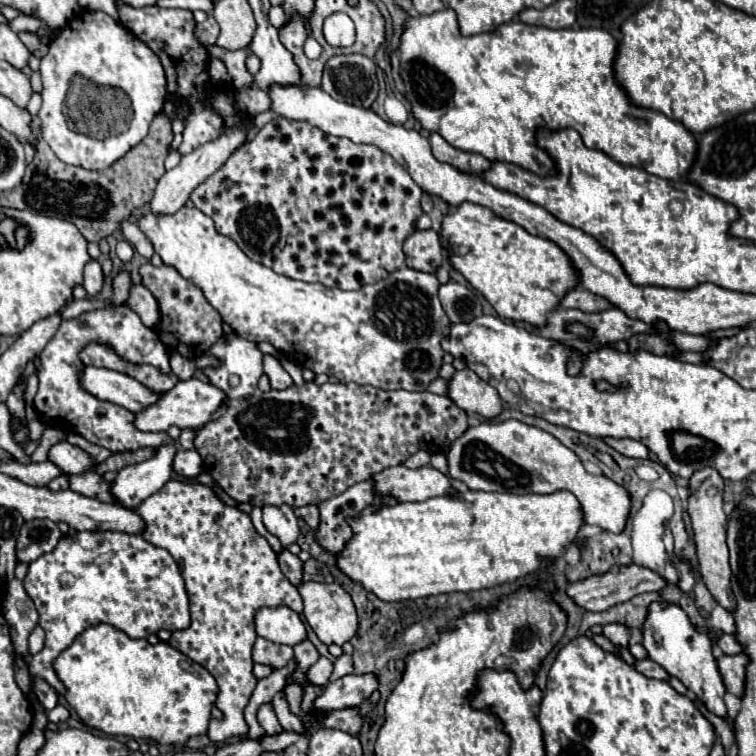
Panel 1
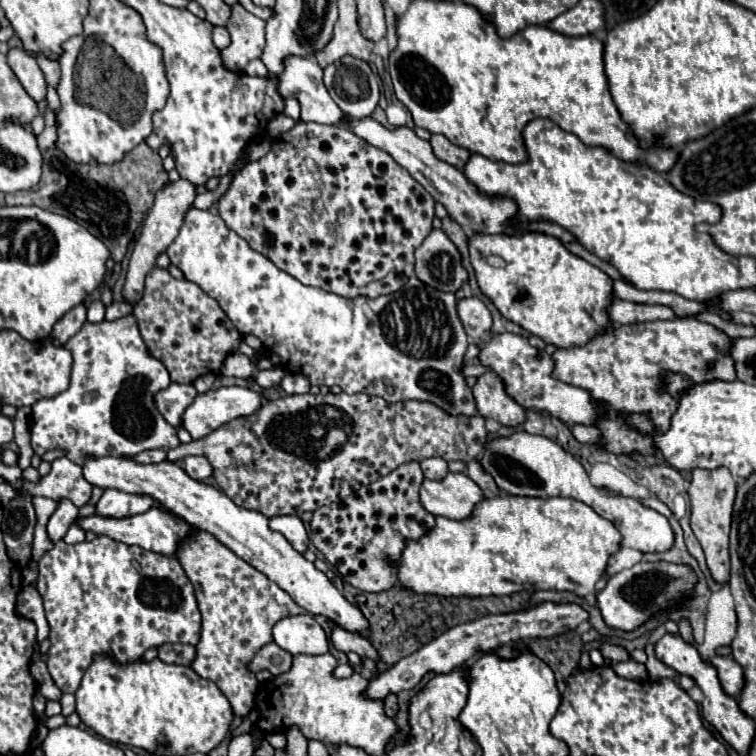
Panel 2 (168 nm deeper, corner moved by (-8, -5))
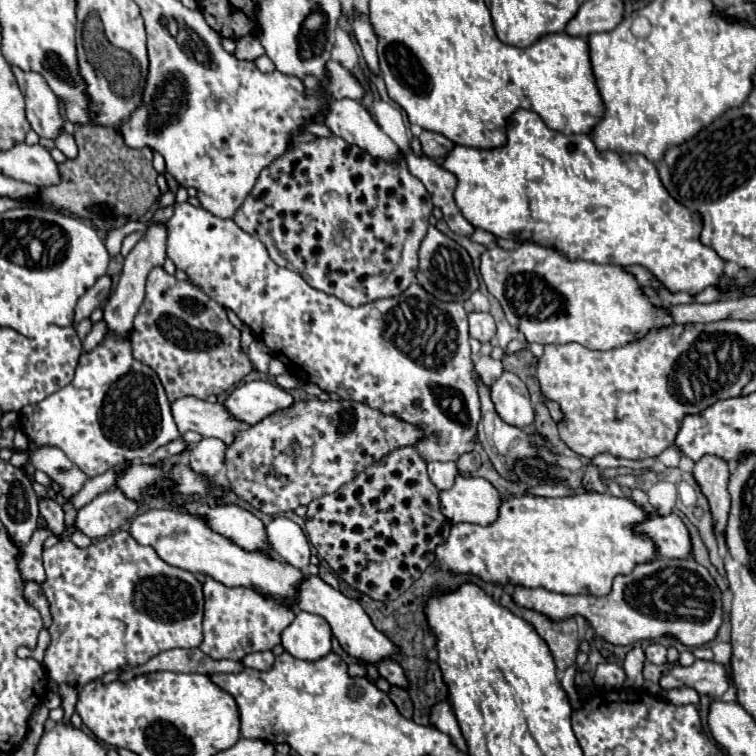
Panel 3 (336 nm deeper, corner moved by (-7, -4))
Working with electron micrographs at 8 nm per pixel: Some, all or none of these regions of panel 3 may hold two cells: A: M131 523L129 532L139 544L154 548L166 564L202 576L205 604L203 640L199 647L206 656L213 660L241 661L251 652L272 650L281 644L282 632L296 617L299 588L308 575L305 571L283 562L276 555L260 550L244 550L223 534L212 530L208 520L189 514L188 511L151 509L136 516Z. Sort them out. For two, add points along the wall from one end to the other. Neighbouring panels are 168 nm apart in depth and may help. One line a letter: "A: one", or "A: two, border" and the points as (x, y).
A: two, border (202, 576), (209, 575), (230, 587), (251, 587), (295, 609)

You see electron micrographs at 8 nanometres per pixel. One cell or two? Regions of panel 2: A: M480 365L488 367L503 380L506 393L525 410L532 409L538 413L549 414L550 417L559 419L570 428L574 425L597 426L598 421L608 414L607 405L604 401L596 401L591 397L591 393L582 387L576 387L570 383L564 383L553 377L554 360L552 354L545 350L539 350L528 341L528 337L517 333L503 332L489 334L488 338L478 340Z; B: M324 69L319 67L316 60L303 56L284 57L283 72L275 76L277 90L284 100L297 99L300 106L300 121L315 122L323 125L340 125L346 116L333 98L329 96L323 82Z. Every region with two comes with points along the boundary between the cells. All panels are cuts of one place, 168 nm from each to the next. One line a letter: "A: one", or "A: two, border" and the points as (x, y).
A: one
B: one

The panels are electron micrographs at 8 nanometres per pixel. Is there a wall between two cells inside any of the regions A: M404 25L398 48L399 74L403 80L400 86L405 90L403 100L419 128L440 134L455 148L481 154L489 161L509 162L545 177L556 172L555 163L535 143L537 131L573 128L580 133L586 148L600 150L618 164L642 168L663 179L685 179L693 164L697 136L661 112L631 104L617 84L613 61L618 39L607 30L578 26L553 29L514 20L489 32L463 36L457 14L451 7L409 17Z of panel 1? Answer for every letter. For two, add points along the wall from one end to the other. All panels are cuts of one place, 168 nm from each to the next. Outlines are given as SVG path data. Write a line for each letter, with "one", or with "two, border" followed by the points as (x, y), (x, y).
A: one

